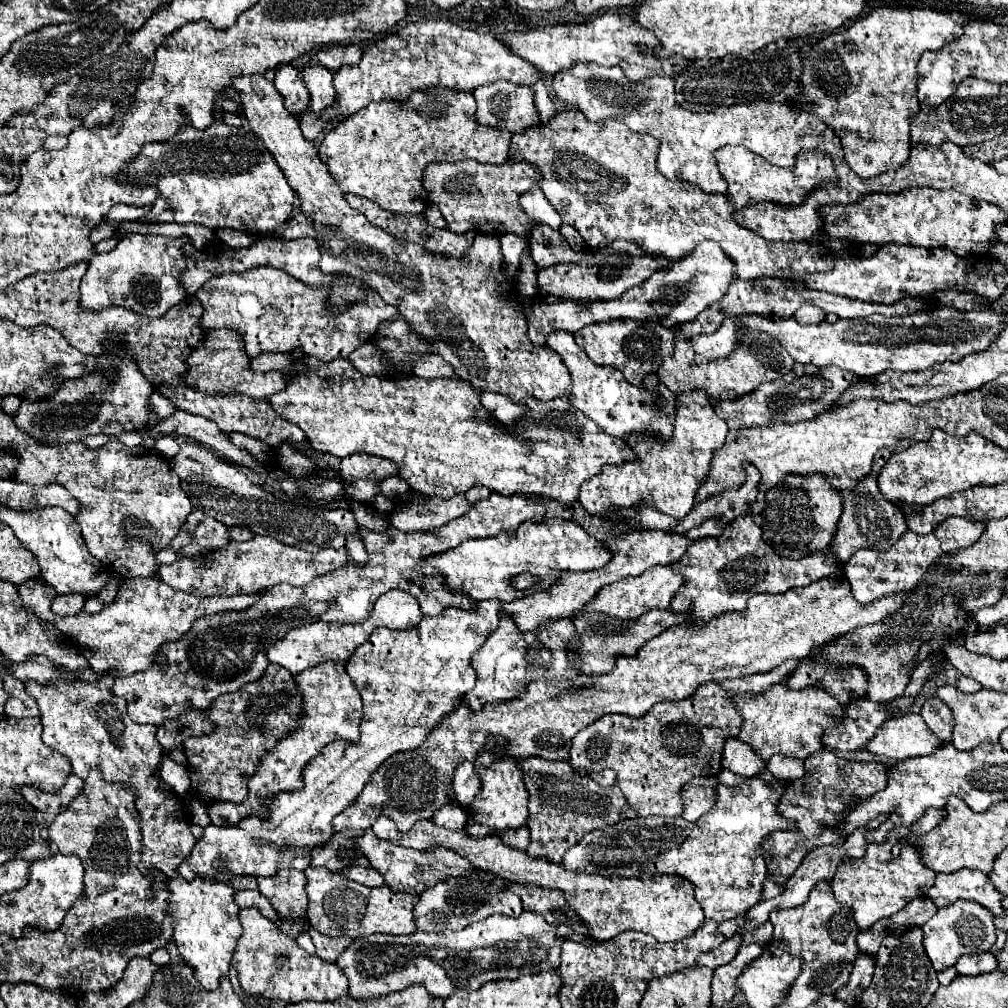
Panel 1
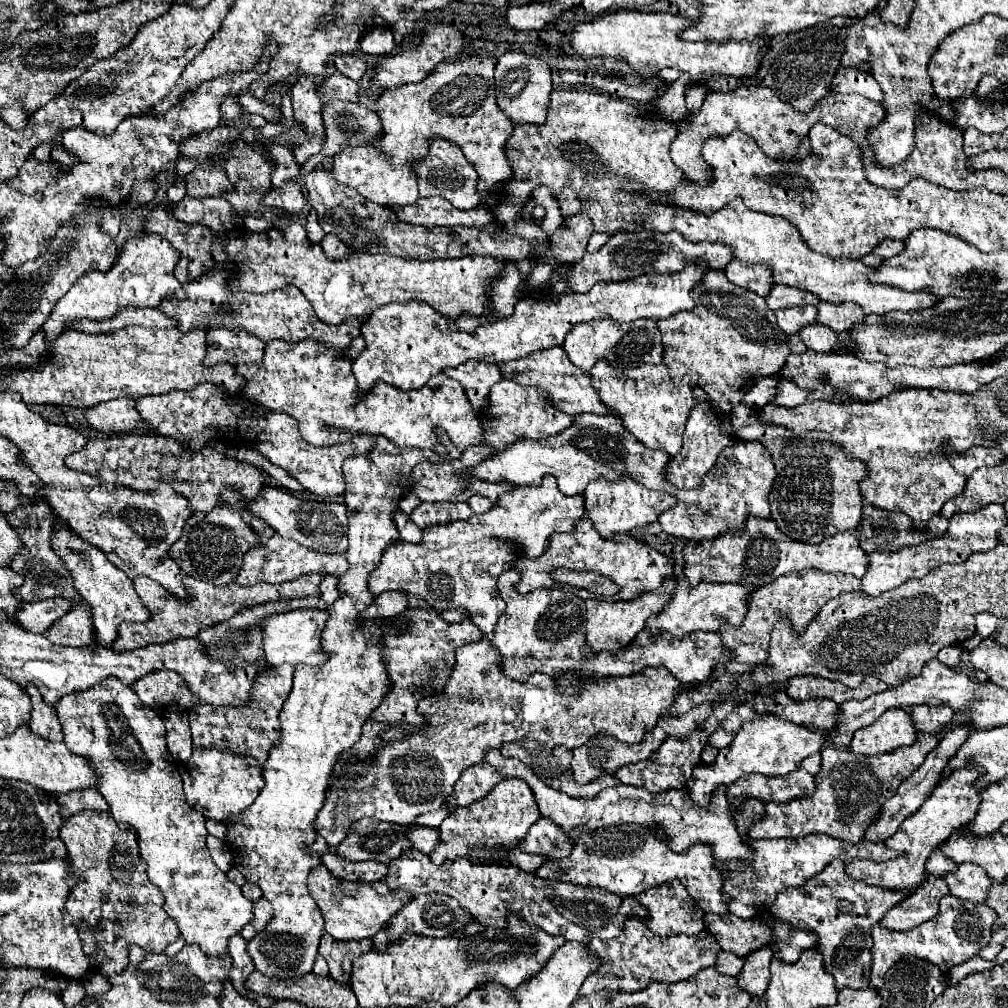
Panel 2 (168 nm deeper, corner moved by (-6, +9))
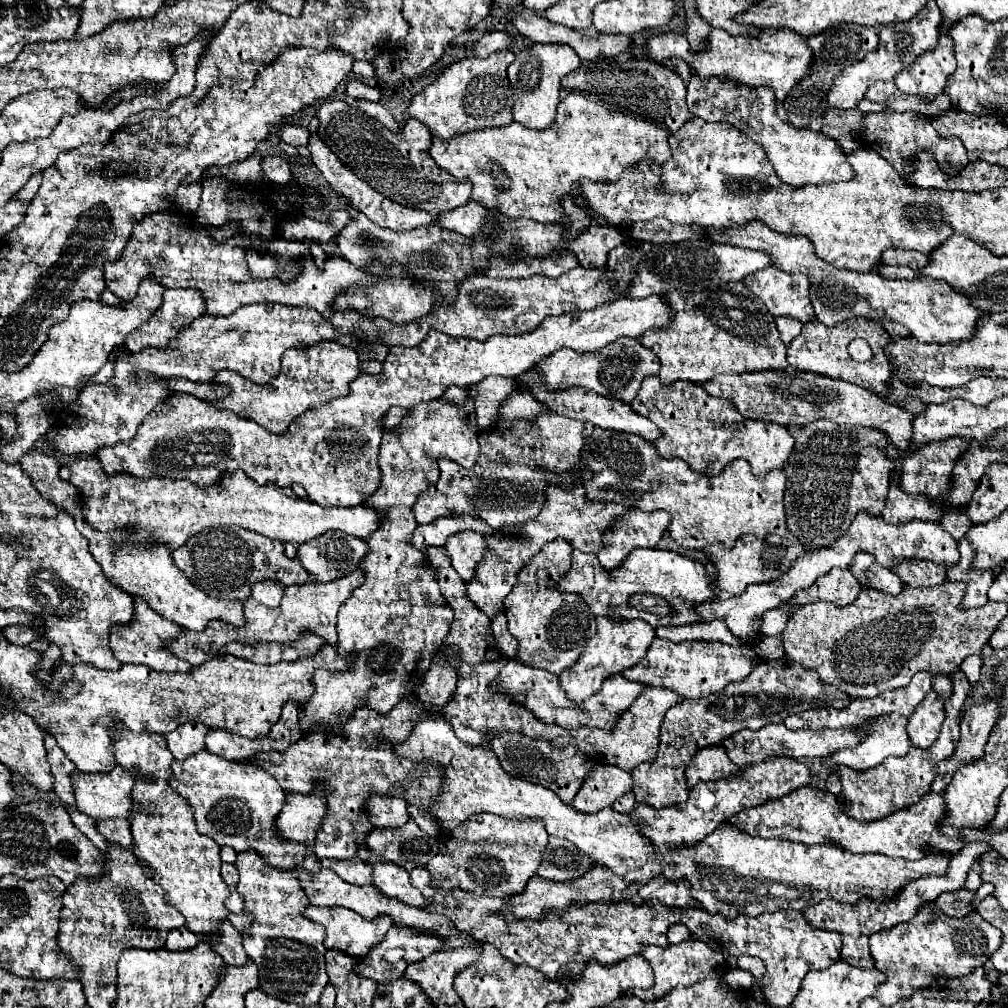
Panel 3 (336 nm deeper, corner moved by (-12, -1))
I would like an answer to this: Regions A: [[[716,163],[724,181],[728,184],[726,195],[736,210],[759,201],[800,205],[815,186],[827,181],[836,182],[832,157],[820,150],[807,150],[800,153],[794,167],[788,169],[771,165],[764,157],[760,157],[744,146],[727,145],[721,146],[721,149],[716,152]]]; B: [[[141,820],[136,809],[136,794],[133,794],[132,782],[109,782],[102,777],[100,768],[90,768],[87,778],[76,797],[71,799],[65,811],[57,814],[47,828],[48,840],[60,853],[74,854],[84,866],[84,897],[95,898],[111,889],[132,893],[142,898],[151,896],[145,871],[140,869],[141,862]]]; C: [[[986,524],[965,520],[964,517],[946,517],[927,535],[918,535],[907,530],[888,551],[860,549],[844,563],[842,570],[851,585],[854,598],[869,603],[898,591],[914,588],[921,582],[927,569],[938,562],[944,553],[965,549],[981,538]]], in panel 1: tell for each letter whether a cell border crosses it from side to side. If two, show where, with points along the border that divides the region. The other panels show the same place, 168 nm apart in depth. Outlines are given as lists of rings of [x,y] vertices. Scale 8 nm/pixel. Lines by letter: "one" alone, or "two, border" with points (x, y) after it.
A: one
B: one
C: one

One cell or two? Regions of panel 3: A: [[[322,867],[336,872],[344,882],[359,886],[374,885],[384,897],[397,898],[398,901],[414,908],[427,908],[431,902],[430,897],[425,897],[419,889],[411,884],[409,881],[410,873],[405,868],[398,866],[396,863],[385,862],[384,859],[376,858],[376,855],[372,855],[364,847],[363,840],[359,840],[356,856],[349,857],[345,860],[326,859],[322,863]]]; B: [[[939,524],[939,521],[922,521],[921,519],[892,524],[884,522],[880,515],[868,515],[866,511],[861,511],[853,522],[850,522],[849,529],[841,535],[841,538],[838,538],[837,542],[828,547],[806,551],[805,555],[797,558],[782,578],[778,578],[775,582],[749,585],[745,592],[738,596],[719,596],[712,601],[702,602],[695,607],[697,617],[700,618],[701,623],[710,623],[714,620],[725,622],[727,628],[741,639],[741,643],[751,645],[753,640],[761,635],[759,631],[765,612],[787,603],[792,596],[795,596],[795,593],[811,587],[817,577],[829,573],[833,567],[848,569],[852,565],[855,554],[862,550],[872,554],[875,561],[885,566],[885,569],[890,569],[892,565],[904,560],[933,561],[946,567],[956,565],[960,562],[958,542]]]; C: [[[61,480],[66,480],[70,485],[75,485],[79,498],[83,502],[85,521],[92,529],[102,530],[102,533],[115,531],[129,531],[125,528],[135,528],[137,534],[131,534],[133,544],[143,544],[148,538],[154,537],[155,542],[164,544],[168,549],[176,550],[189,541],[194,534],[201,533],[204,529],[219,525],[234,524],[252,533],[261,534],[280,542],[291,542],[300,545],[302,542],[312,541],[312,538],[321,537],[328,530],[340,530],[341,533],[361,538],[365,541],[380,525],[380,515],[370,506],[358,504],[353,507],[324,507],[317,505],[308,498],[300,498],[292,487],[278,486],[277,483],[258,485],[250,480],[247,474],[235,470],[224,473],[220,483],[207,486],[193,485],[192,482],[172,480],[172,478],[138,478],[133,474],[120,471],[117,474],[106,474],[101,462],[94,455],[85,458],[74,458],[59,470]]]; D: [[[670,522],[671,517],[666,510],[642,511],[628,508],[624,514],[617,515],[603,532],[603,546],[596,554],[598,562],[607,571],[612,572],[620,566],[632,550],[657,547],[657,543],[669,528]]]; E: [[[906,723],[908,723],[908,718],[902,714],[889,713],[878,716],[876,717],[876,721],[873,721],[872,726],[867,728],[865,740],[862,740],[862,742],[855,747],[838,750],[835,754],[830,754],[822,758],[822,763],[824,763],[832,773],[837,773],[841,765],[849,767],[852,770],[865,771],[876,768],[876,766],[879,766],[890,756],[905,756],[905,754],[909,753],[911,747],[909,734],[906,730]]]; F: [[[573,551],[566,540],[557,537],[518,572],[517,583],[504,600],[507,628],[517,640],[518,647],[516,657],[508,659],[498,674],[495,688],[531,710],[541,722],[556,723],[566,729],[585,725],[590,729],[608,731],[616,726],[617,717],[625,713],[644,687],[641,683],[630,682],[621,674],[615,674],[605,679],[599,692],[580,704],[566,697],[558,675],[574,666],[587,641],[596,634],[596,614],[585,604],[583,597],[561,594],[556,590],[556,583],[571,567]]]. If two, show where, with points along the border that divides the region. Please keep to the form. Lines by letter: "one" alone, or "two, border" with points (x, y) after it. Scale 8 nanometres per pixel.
A: two, border (357, 854), (372, 870), (373, 884)
B: one
C: one
D: one
E: one
F: two, border (514, 660), (521, 661), (525, 665), (552, 671), (557, 675)

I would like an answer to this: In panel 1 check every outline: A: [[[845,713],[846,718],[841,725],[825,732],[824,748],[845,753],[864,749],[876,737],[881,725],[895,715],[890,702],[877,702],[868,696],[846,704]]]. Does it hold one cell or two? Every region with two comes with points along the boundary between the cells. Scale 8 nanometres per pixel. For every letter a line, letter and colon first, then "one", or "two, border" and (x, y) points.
A: one

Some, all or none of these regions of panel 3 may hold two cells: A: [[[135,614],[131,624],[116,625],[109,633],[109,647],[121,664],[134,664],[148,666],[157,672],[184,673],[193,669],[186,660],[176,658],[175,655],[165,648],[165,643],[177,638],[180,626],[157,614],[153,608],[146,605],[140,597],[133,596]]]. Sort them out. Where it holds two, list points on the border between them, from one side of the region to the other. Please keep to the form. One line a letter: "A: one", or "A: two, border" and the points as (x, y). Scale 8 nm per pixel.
A: one

